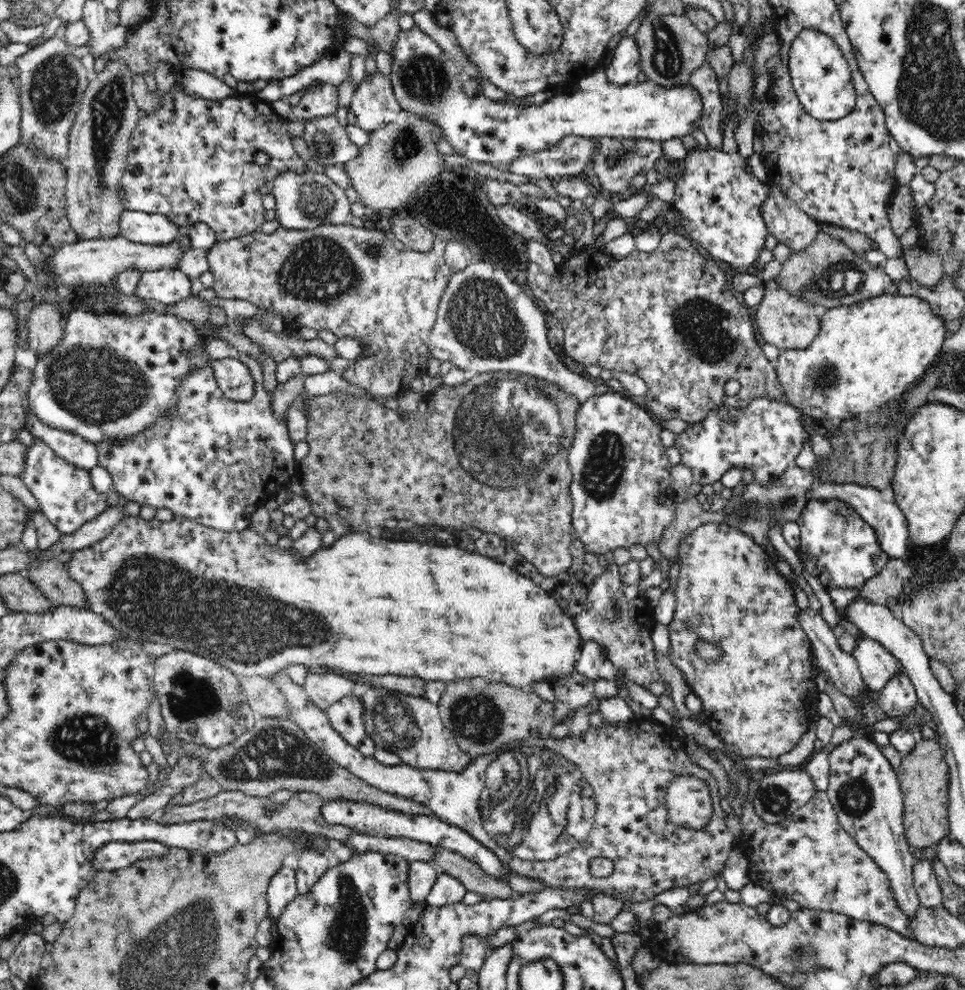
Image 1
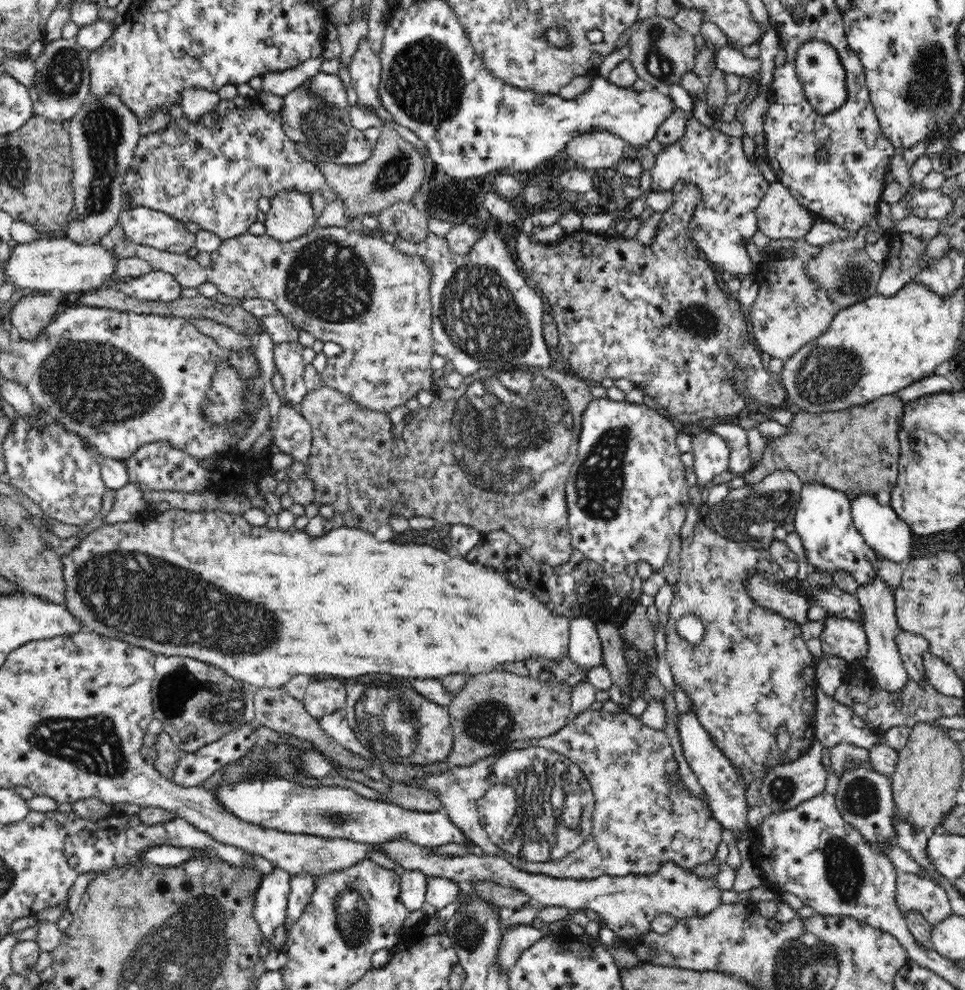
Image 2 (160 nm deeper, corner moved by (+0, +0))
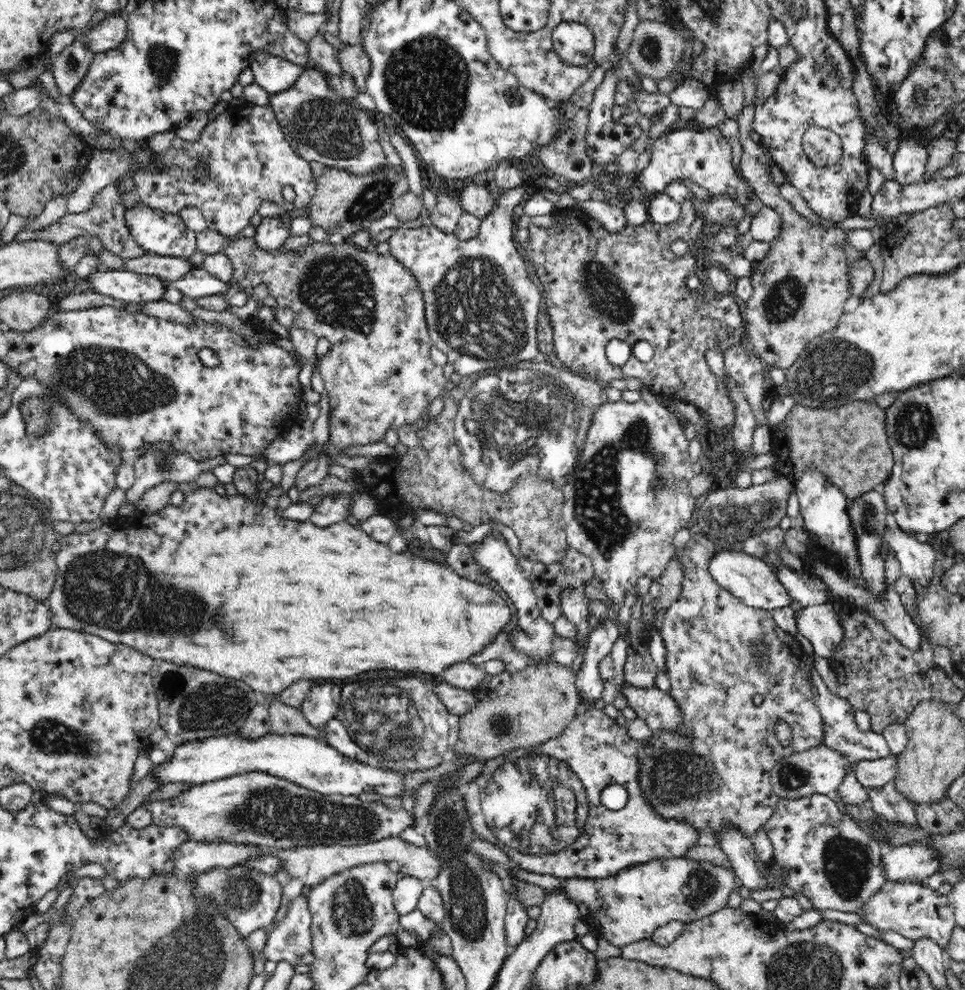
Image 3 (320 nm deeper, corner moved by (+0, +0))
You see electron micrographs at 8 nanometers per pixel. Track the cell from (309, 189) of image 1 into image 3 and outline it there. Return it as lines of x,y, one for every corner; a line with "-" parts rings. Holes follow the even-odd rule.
294,213
284,214
284,216
275,218
263,218
263,221
260,222
256,229
254,237
256,245
262,251
271,252
280,249
292,233
291,222
293,217

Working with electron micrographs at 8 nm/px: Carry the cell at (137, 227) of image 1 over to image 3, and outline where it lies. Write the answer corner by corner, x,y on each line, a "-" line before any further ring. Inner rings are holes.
138,202
125,209
125,224
133,240
144,252
153,255
188,258
197,252
197,234
189,230
178,214
166,213

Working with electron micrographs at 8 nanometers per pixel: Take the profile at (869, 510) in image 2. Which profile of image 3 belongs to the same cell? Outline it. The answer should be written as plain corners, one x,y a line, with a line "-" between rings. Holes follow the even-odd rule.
886,526
884,542
896,553
904,575
912,581
917,592
924,592
934,576
936,550
928,543
922,543
915,536
908,537
901,528
890,531

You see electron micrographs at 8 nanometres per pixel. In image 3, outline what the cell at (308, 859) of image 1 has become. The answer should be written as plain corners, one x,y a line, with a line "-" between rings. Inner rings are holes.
301,894
291,900
285,917
271,928
264,948
254,951
254,959
277,964
284,961
292,966
300,964
302,956
312,950
307,902
307,897

